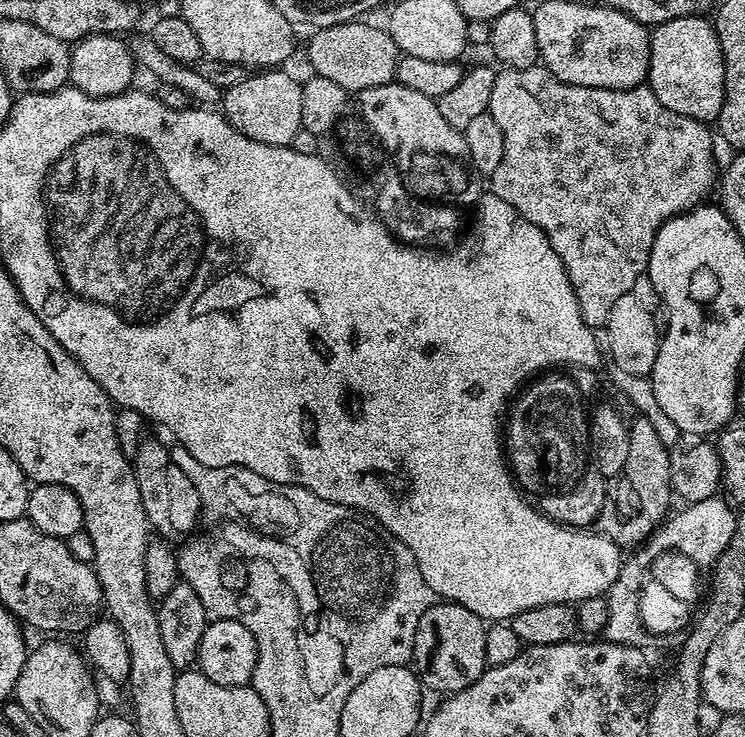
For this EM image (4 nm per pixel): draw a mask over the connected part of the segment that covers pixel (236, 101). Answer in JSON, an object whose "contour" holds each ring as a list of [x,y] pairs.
{"contour":[[[260,70],[249,74],[238,86],[222,92],[222,115],[246,138],[273,144],[279,148],[291,145],[294,134],[302,126],[302,84],[284,70]]]}

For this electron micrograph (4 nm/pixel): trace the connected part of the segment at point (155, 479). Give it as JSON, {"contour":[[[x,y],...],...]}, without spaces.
{"contour":[[[142,439],[135,450],[132,469],[138,478],[138,494],[142,494],[142,510],[146,510],[155,535],[168,542],[175,542],[179,536],[191,537],[202,520],[200,495],[182,466],[172,460],[169,445],[160,440]]]}

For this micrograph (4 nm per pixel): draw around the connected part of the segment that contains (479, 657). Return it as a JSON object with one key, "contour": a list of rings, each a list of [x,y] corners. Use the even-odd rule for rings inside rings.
{"contour":[[[437,602],[422,614],[414,634],[412,660],[420,683],[432,692],[451,694],[466,690],[484,672],[486,667],[486,621],[474,610],[451,602]]]}

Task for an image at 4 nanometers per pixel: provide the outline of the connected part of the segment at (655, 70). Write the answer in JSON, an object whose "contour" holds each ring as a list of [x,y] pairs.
{"contour":[[[707,15],[683,16],[670,18],[670,22],[662,22],[651,29],[650,66],[648,67],[647,87],[666,106],[666,110],[674,110],[674,114],[686,114],[686,118],[712,122],[719,117],[724,101],[724,59],[722,46],[718,42],[715,23]]]}

